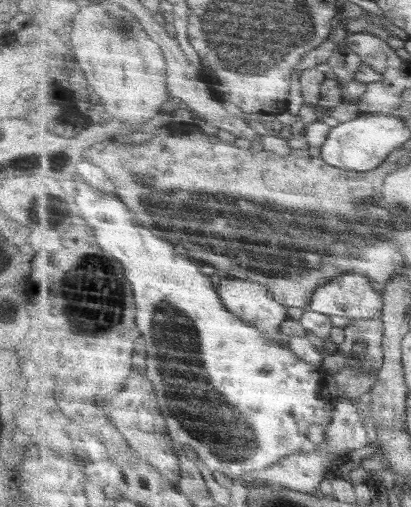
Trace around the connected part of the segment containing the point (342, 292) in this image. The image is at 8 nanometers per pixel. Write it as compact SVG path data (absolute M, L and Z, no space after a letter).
M359 272L346 273L316 291L311 309L328 316L371 319L384 316L383 293L370 284L371 278Z

